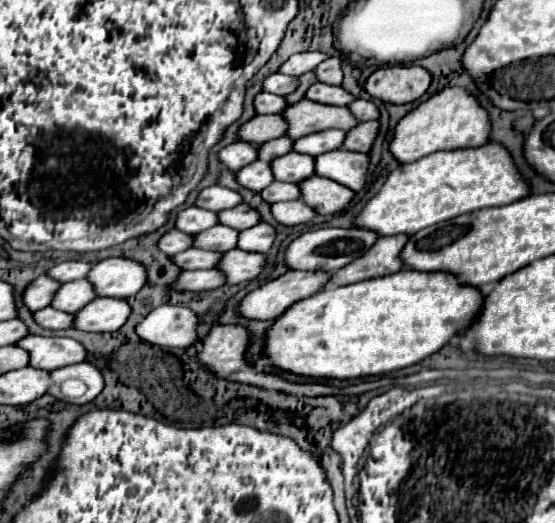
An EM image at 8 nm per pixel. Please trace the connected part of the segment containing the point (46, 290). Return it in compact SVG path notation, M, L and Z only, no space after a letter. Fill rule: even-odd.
M42 275L38 277L24 293L24 303L30 307L30 311L38 311L38 309L44 309L44 307L50 307L52 305L52 299L54 299L54 293L62 287L60 281L48 277L48 275Z

